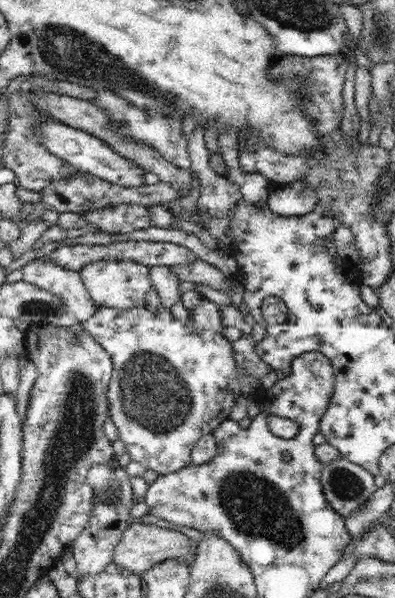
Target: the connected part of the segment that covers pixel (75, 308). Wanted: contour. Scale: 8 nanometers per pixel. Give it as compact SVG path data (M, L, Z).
M53 253L29 261L21 270L24 282L61 296L68 305L72 321L83 323L92 316L97 304L84 286L81 271L58 264Z

